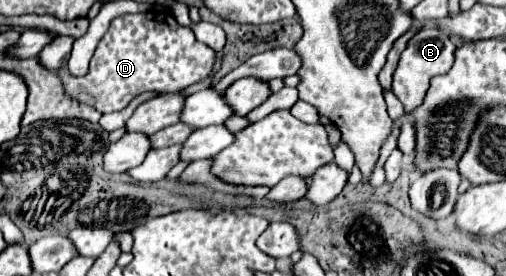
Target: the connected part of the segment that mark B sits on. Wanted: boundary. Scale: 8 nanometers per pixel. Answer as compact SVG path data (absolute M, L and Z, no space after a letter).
M424 27L412 37L412 41L408 41L408 47L400 55L400 63L394 73L394 83L392 83L392 91L404 103L406 113L410 113L414 107L422 103L428 91L428 83L434 75L450 71L454 63L454 49L456 45L450 41L450 35L436 27Z

